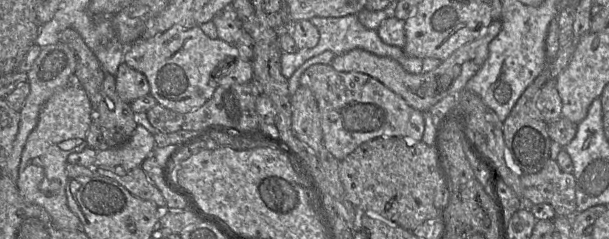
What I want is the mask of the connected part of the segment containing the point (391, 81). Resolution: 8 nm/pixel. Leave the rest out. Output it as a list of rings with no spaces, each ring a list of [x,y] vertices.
[[[492,20],[485,32],[477,39],[454,51],[434,70],[427,73],[408,73],[400,63],[389,57],[377,56],[362,49],[353,49],[336,55],[331,66],[338,72],[359,72],[381,82],[389,90],[400,96],[409,106],[428,112],[437,102],[448,95],[460,95],[467,82],[479,71],[489,54],[489,44],[501,30],[501,20]]]

